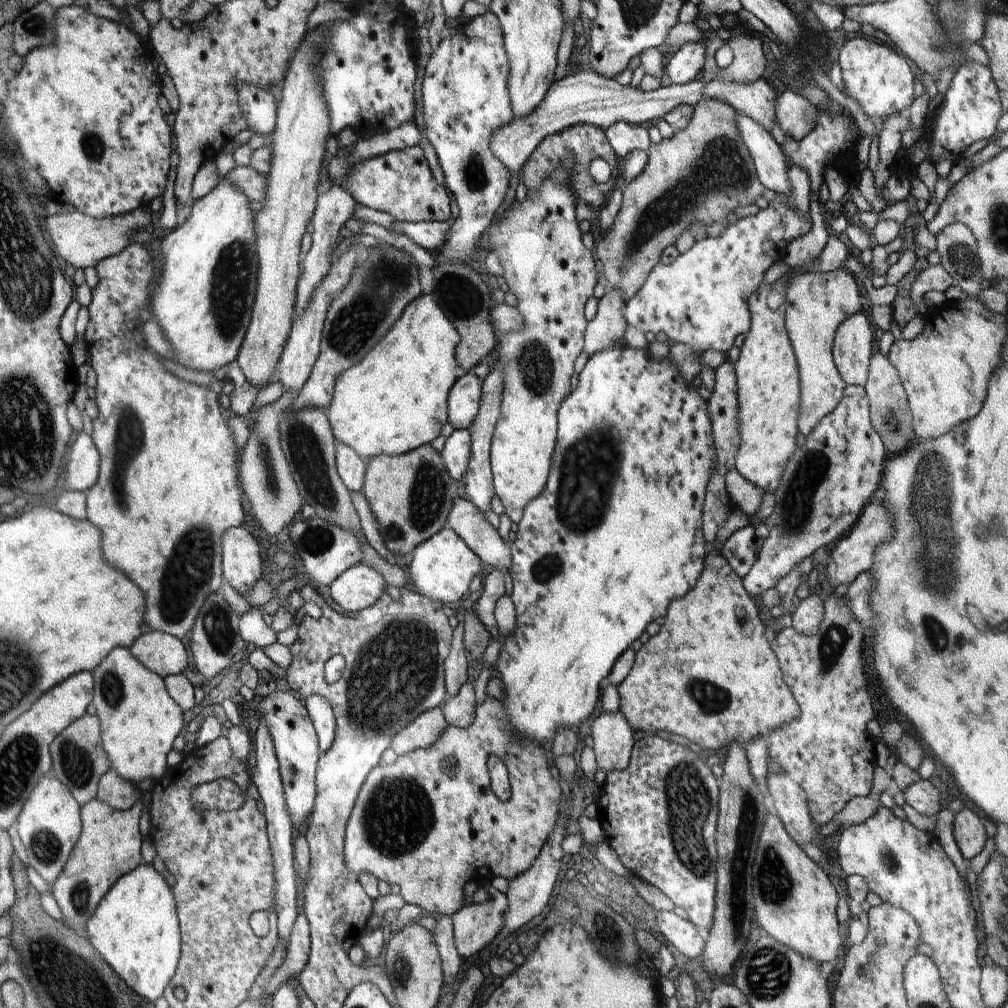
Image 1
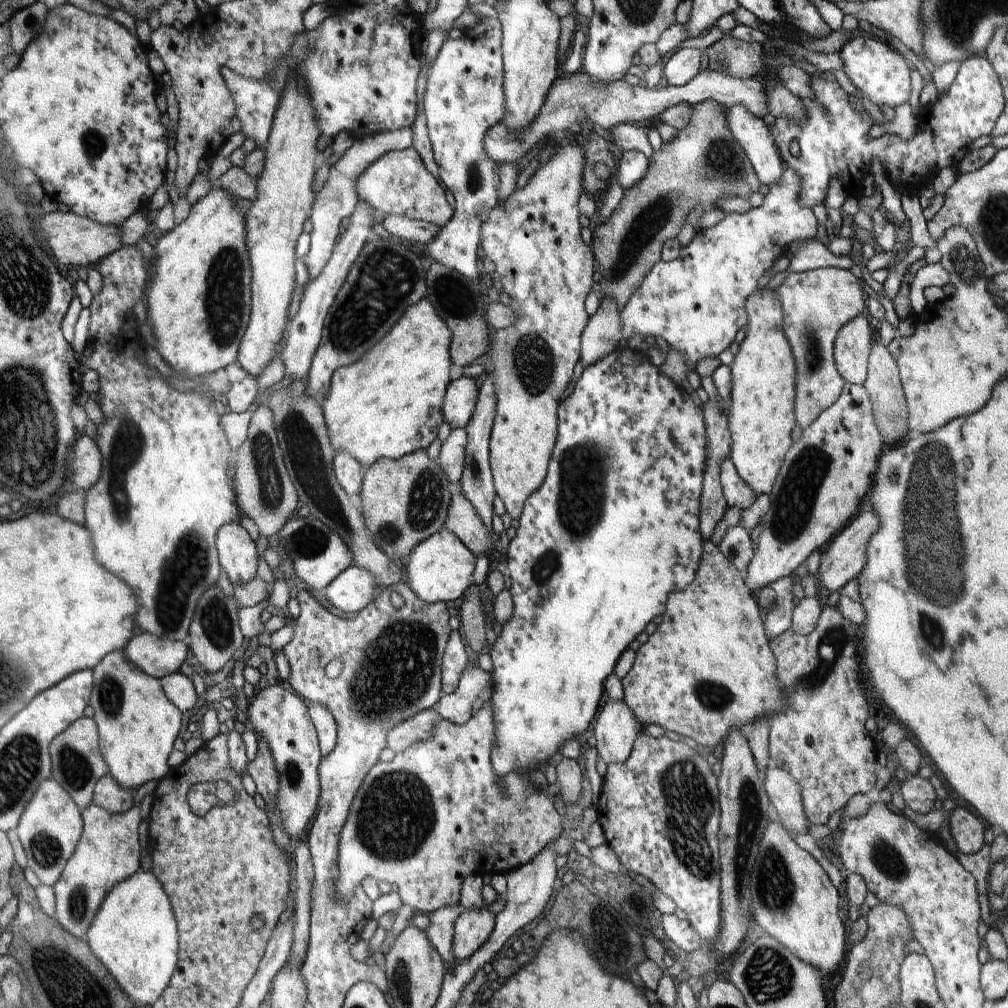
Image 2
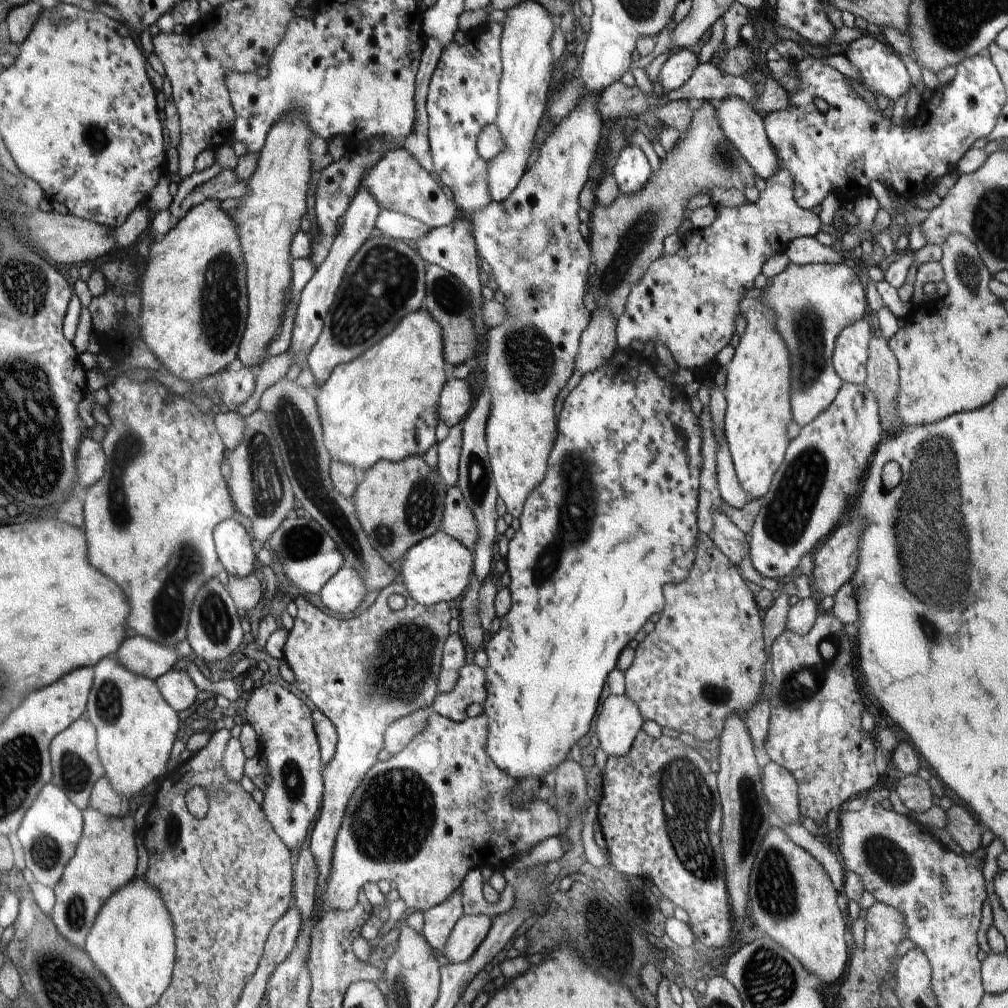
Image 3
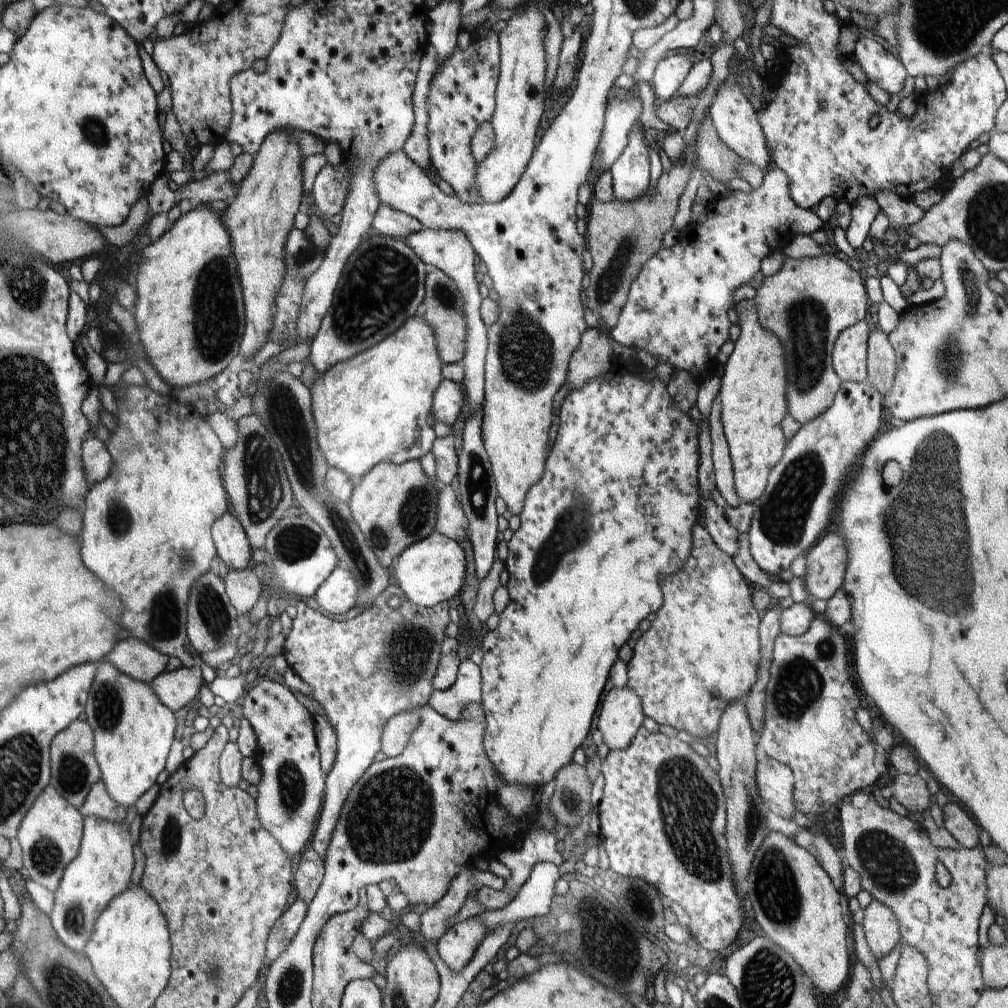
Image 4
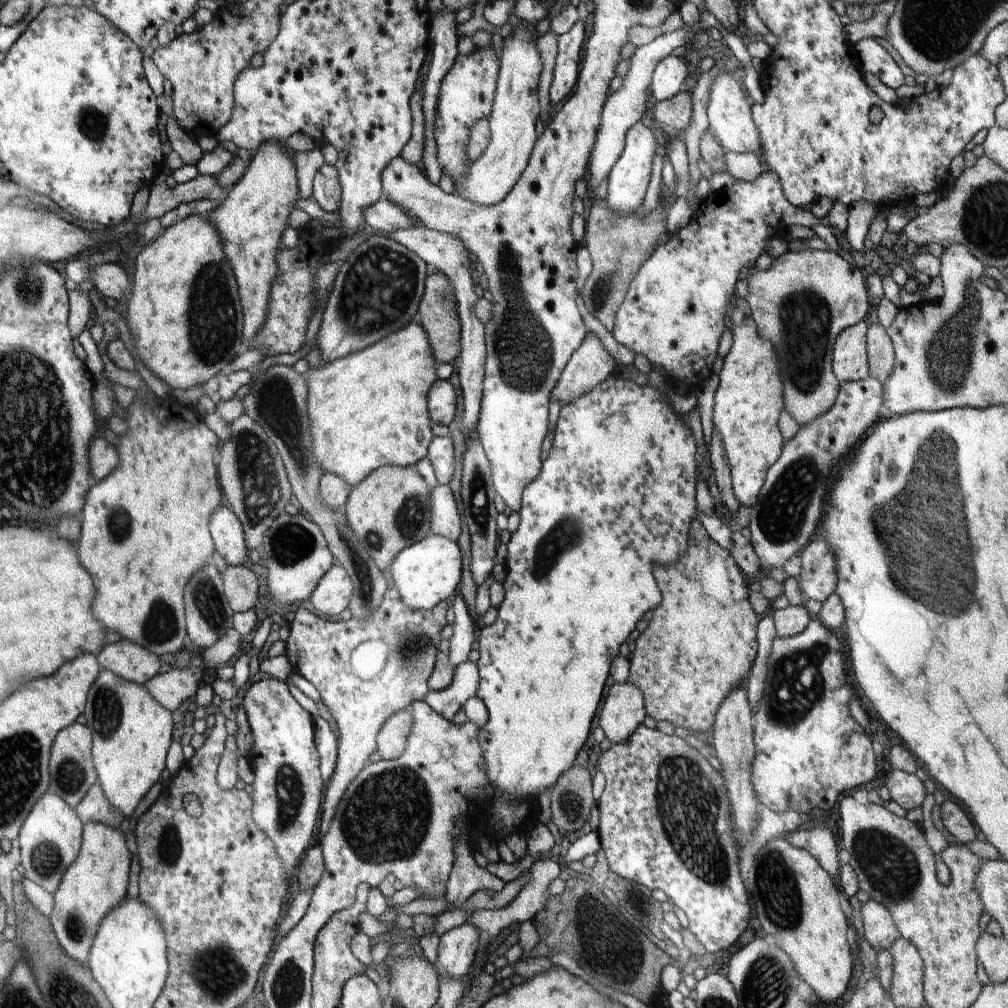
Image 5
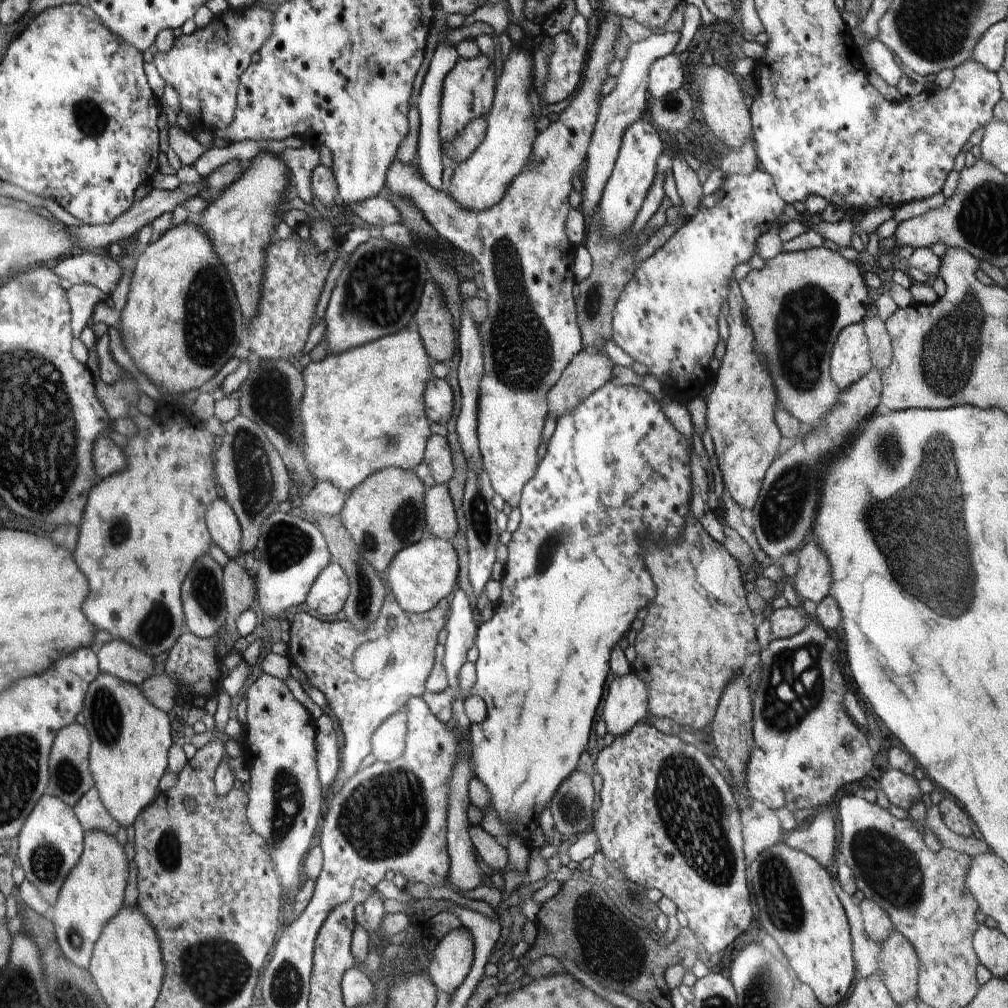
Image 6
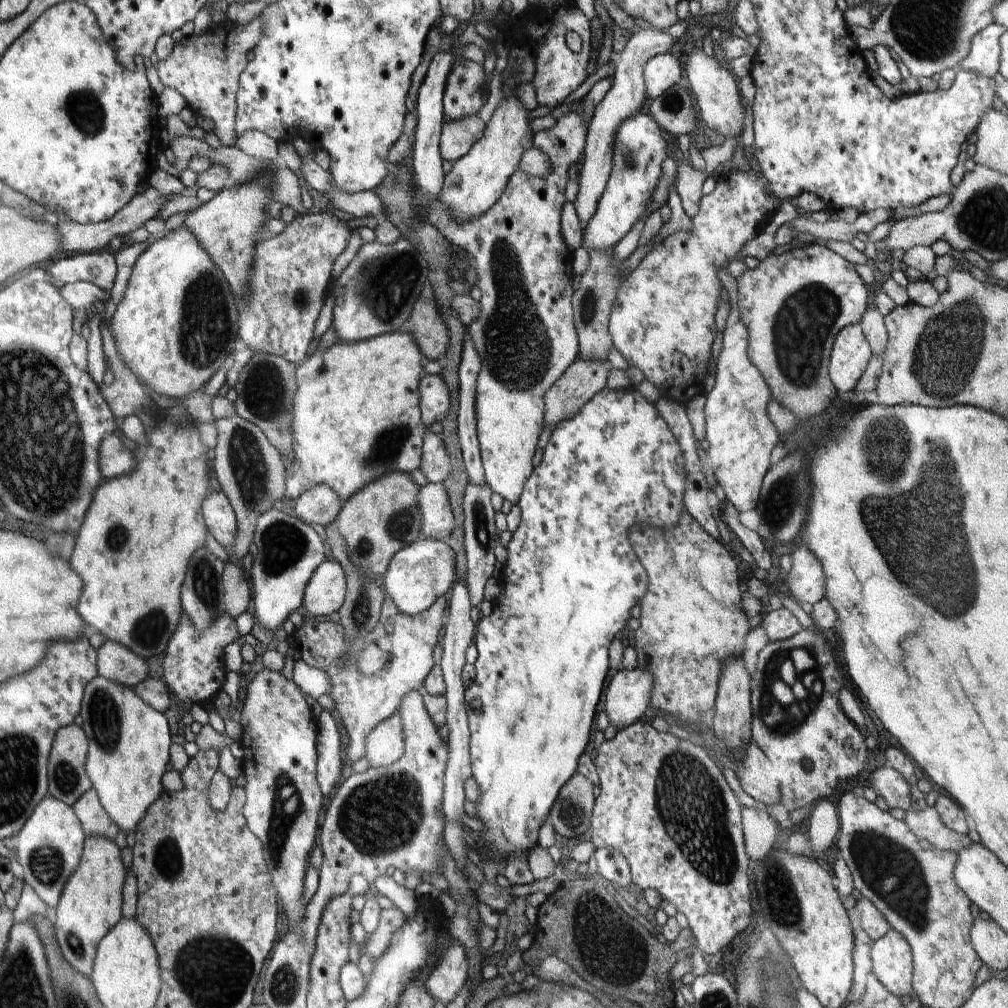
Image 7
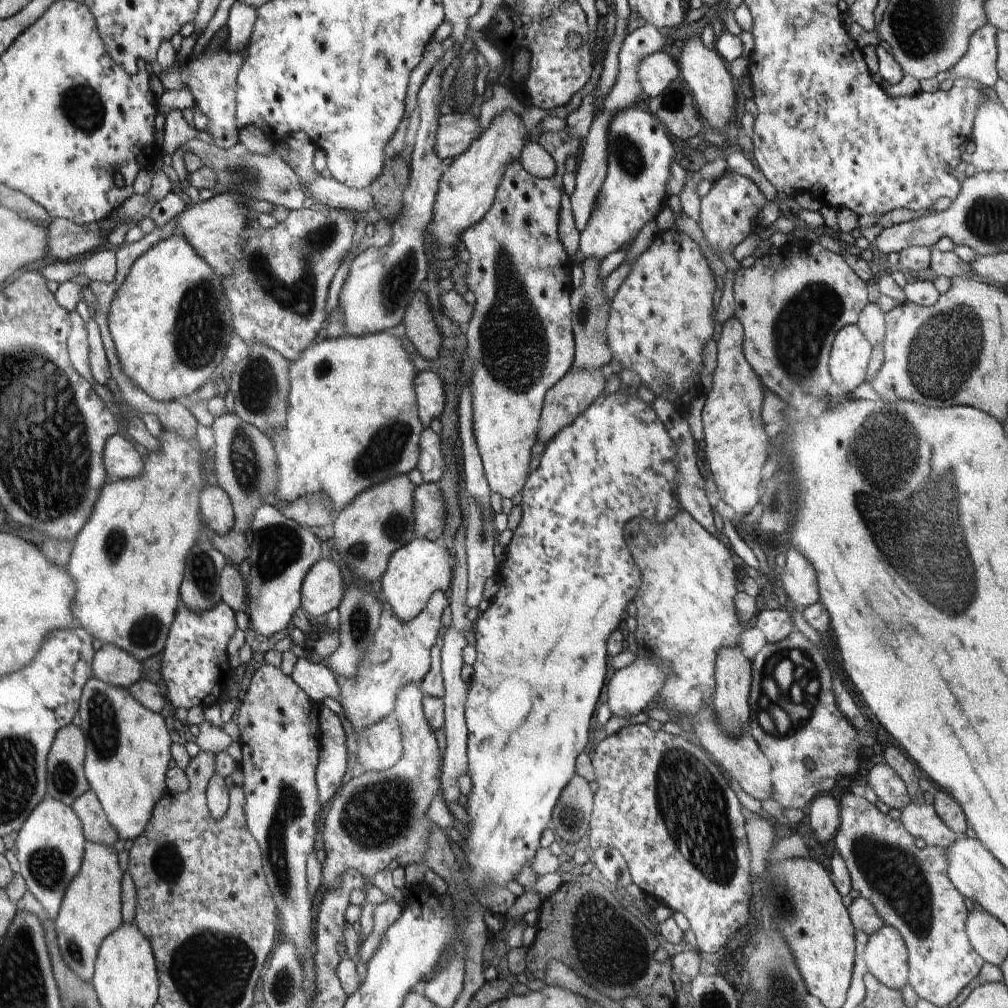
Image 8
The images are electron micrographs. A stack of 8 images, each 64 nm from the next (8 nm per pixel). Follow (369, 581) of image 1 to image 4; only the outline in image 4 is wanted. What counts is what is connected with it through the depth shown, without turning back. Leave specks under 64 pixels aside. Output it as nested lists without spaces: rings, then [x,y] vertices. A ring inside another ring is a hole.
[[[336,567],[332,574],[322,582],[314,595],[314,600],[322,610],[334,614],[346,614],[356,605],[358,586],[344,567]]]

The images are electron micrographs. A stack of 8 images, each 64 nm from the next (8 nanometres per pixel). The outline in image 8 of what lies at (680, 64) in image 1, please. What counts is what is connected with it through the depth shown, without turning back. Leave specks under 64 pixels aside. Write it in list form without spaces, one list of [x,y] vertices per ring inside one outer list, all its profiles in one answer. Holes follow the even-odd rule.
[[[655,52],[642,58],[638,64],[638,82],[644,94],[650,98],[658,96],[680,76],[677,62],[667,53]]]

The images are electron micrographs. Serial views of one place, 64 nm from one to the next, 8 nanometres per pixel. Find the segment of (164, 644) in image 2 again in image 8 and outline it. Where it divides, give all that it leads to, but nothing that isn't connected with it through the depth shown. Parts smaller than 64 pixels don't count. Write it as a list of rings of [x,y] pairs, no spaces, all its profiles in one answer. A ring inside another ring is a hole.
[[[103,644],[95,652],[92,672],[94,679],[127,689],[141,679],[142,661],[136,660],[132,654],[114,644]]]

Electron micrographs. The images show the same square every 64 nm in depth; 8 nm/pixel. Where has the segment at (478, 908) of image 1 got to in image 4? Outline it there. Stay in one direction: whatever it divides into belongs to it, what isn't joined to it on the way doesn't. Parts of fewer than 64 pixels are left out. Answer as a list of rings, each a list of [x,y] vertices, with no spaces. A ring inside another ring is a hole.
[[[477,917],[454,924],[436,943],[440,958],[450,970],[460,972],[472,960],[486,933],[486,926]]]

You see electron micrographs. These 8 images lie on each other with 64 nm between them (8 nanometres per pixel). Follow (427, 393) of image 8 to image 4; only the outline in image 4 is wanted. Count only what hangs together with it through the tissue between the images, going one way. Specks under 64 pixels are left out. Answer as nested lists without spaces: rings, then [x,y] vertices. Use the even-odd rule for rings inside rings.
[[[442,379],[432,398],[434,422],[438,421],[452,426],[467,410],[464,395],[461,383]],[[454,428],[446,437],[436,437],[431,452],[436,460],[438,484],[455,484],[459,472],[459,456],[456,438],[454,438]]]

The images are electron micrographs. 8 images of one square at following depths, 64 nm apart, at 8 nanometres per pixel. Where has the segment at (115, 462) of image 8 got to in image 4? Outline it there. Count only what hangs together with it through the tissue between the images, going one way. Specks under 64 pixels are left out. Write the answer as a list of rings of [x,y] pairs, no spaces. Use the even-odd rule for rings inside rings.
[[[89,435],[82,442],[82,460],[84,460],[84,476],[90,485],[104,480],[112,470],[112,455],[105,442]]]

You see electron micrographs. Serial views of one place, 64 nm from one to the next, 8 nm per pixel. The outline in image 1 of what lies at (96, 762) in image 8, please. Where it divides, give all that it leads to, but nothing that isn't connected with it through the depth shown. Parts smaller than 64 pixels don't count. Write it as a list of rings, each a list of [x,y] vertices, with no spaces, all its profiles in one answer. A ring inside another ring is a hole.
[[[114,648],[92,670],[94,677],[92,704],[100,722],[102,748],[108,754],[111,768],[120,778],[137,785],[140,780],[164,776],[166,756],[174,739],[184,728],[184,711],[168,694],[164,680],[144,668],[128,648]]]

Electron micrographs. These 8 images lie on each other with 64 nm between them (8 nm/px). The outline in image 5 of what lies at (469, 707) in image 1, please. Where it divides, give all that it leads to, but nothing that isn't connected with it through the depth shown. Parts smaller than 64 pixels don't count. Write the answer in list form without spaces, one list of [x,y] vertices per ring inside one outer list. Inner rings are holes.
[[[468,659],[456,667],[454,680],[448,688],[428,692],[423,701],[429,704],[436,714],[451,722],[468,698],[478,696],[476,692],[479,682],[477,664]]]

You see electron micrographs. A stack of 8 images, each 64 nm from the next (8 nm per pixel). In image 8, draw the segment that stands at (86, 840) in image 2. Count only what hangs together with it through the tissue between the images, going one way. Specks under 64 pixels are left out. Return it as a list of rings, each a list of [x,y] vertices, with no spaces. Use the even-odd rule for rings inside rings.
[[[87,841],[84,844],[82,866],[68,884],[58,916],[53,920],[56,927],[57,943],[68,968],[90,983],[98,948],[102,940],[116,932],[122,921],[121,883],[123,871],[118,864],[116,848]]]

